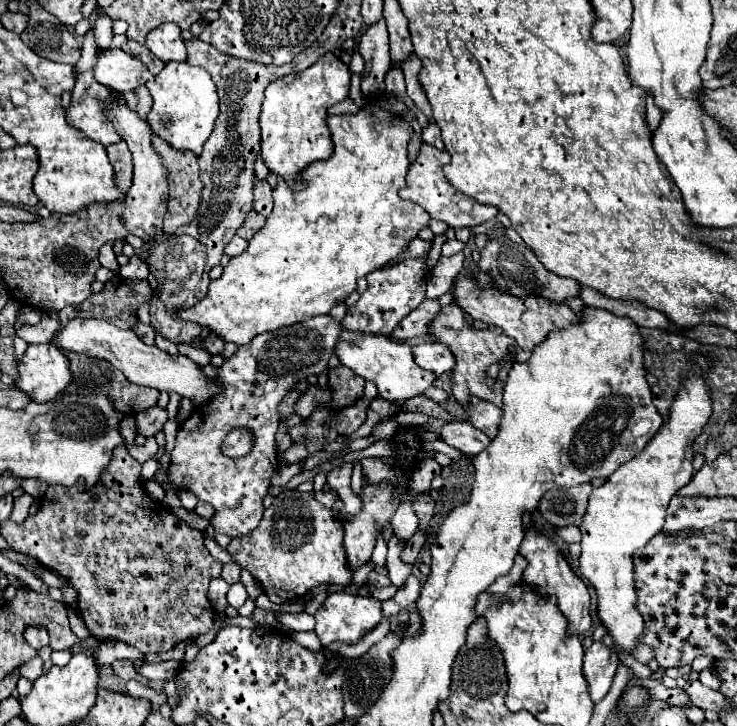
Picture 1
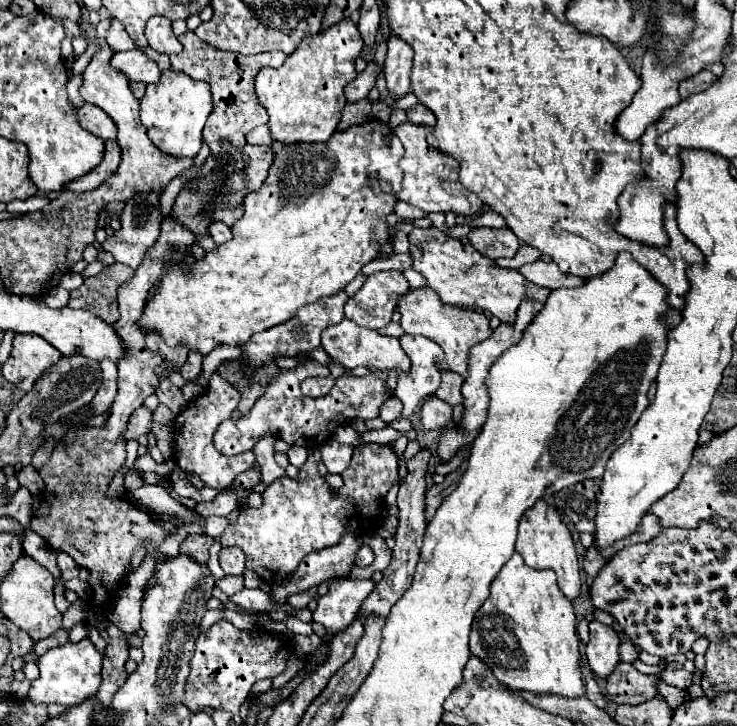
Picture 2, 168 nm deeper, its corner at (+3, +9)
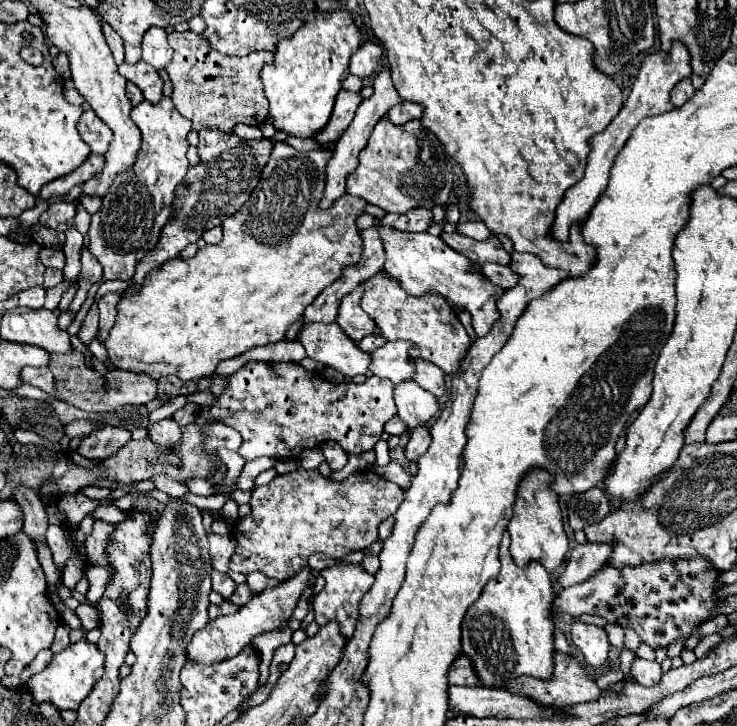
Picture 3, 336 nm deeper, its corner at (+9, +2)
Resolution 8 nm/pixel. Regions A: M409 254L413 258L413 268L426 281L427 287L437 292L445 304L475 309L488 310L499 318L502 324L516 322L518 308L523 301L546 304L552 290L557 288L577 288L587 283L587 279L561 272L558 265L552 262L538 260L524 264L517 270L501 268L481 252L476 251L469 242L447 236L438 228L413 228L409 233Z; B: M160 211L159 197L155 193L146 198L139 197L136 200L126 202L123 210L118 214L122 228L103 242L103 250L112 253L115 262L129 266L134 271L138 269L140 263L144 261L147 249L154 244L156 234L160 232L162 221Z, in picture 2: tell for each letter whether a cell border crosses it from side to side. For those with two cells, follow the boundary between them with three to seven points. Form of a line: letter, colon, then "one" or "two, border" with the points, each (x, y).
A: two, border (517, 271), (533, 283), (548, 287), (551, 290)
B: one

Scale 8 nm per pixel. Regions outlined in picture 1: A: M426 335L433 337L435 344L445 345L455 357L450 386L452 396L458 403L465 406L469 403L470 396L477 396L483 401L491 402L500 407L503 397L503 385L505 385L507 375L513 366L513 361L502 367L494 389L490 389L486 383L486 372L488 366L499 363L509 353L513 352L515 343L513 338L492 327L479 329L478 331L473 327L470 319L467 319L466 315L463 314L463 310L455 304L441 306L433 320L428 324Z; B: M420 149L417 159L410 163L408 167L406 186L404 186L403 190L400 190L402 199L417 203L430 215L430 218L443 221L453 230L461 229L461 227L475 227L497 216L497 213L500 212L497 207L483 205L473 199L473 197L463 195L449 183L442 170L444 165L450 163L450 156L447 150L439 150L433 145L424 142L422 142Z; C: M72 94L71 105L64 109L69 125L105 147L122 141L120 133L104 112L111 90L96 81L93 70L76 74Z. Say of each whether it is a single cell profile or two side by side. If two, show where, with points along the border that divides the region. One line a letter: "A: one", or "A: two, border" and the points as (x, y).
A: one
B: one
C: one

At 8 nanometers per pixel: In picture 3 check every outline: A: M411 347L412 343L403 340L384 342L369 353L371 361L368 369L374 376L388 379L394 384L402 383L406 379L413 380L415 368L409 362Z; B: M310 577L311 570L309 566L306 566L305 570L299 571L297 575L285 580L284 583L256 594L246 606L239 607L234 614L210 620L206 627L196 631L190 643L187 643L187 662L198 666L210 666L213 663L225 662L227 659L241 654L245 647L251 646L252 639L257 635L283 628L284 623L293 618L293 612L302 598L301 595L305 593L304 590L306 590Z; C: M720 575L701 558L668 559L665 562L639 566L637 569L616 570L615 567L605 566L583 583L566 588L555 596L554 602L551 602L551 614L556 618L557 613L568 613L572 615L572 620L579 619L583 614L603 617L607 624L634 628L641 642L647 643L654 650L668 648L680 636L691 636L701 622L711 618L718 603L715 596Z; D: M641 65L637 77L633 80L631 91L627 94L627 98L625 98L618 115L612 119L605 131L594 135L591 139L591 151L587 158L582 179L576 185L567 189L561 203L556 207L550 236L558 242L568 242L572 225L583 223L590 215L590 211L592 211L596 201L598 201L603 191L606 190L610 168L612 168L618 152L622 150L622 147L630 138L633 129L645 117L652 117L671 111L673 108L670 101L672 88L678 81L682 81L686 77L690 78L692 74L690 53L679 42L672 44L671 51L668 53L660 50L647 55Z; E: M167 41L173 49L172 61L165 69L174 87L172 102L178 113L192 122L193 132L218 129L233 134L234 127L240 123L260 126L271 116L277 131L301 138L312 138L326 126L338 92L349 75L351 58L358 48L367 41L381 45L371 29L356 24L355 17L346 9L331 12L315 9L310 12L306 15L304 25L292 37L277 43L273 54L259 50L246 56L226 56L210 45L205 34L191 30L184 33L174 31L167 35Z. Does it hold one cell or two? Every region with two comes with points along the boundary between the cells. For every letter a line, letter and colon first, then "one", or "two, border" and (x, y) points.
A: one
B: one
C: one
D: one
E: two, border (273, 54), (272, 58), (259, 71), (264, 96), (268, 101), (269, 115)

